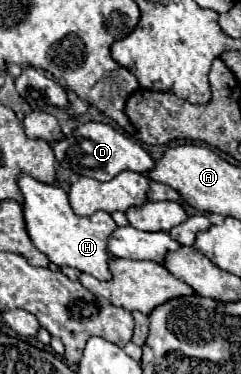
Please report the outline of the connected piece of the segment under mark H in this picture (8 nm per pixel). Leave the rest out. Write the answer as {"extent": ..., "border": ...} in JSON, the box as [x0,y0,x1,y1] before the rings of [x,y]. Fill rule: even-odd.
{"extent":[18,174,118,280],"border":[[[26,174],[20,176],[18,184],[24,194],[24,218],[34,246],[44,252],[56,266],[72,266],[80,272],[92,274],[98,280],[110,280],[108,264],[112,254],[108,252],[108,238],[118,228],[112,216],[100,210],[88,218],[80,218],[74,214],[68,202],[68,194],[62,188],[54,184],[42,184]]]}

